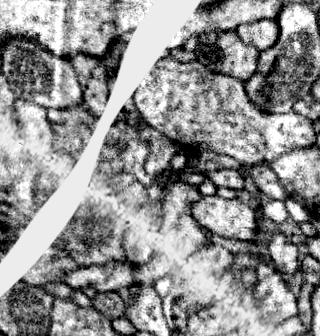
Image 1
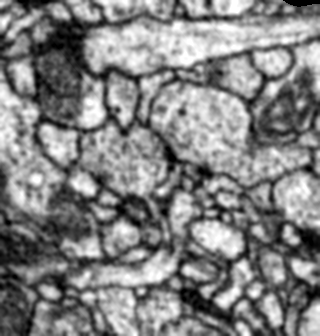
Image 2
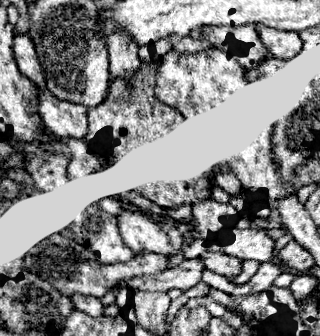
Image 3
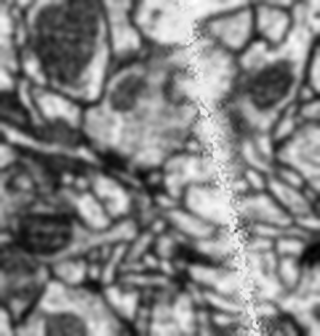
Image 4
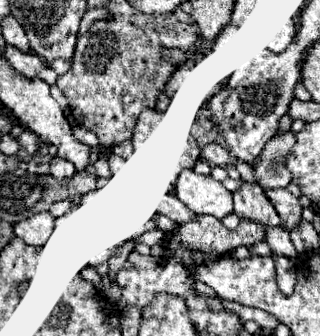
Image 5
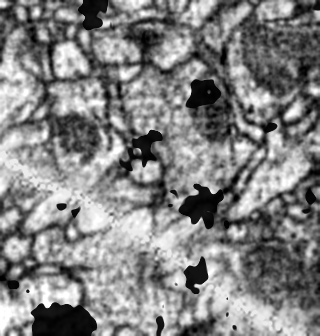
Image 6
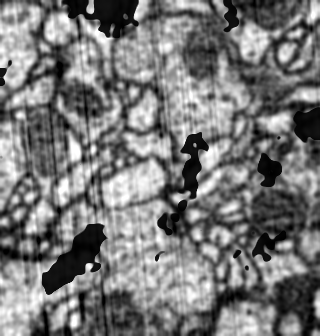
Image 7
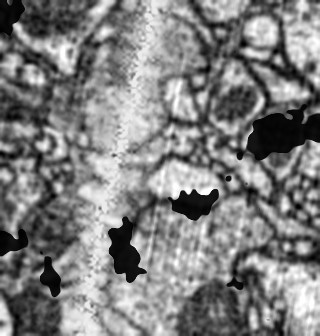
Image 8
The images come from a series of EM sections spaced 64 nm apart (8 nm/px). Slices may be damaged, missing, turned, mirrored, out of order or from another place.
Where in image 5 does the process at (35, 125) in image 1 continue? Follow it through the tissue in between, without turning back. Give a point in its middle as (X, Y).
(31, 67)

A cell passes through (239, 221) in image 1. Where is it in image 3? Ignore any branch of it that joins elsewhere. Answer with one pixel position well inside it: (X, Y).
(249, 244)

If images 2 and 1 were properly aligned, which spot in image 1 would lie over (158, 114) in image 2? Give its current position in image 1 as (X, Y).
(145, 93)

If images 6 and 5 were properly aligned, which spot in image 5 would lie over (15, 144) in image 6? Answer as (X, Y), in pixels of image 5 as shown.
(313, 115)

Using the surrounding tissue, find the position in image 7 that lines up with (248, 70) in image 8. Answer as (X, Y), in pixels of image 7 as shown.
(78, 70)

